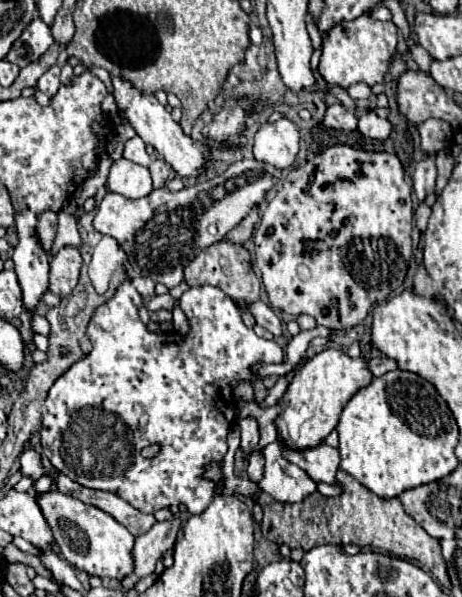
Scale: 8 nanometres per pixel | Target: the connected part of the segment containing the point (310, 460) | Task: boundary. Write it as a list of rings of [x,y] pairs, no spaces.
[[[278,438],[278,444],[282,448],[282,454],[288,462],[300,466],[314,482],[326,482],[326,484],[334,484],[336,482],[336,472],[338,472],[338,464],[340,464],[340,456],[336,448],[330,448],[328,444],[320,442],[314,448],[306,448],[306,450],[292,450],[288,446],[284,446],[284,442]]]

